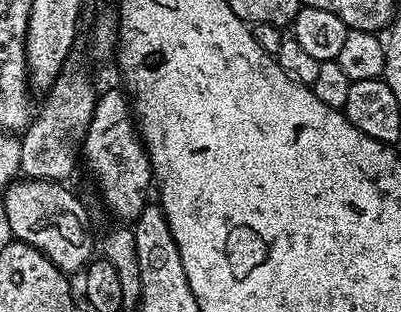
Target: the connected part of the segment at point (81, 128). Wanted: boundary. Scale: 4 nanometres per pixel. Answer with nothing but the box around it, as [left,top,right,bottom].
[20,60,97,181]

